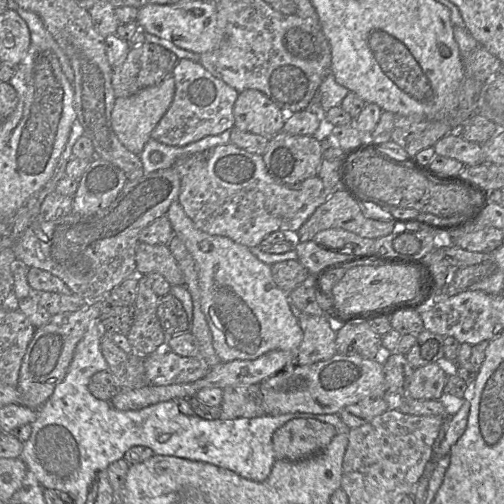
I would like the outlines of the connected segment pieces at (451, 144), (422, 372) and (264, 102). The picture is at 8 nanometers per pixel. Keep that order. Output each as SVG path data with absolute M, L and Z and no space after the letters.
M456 132L445 135L433 148L437 155L459 160L464 165L478 165L484 162L481 144L467 141Z
M434 362L416 368L407 389L410 397L421 400L439 400L444 393L448 375Z
M256 89L239 92L234 103L234 127L271 137L282 131L286 113Z

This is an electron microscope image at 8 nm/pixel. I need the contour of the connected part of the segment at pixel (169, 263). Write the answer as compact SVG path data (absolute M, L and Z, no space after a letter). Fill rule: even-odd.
M139 242L136 248L136 274L160 273L174 285L184 285L184 276L167 244Z

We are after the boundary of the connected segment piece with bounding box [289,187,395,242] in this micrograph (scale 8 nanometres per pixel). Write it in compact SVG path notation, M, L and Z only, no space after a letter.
M340 187L335 189L331 196L319 206L316 211L311 215L311 217L300 227L300 229L296 232L296 234L290 234L289 236L294 236L296 242L306 242L313 240L314 236L323 230L331 229L331 228L341 228L344 230L348 230L353 232L359 236L377 239L383 236L389 235L395 227L395 223L388 220L377 220L366 217L362 212L362 204L357 203L347 192L345 192Z

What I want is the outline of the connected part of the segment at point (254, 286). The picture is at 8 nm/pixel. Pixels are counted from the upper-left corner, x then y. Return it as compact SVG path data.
M178 200L171 203L166 215L174 234L183 241L195 262L201 289L201 309L212 333L213 347L221 362L254 360L272 350L296 353L303 340L303 331L290 308L289 293L281 290L273 281L271 266L260 261L248 247L230 238L210 235L198 229Z

